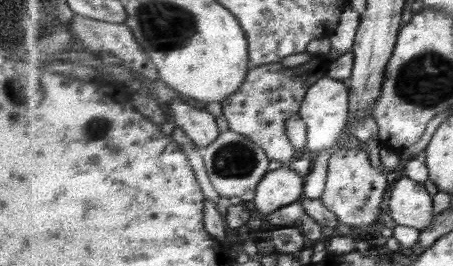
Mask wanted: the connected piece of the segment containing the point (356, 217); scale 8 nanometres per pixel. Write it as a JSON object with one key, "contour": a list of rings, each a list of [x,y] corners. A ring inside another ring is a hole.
{"contour":[[[345,148],[345,150],[336,154],[332,159],[331,175],[327,192],[321,199],[329,210],[332,210],[332,212],[335,212],[335,214],[339,216],[339,220],[341,220],[342,223],[353,227],[363,225],[367,228],[375,224],[375,222],[379,220],[379,216],[381,216],[381,206],[383,206],[385,196],[387,196],[387,192],[389,192],[389,186],[391,186],[391,184],[389,184],[390,180],[390,175],[385,174],[381,168],[378,170],[371,164],[371,156],[369,156],[367,150],[365,152],[362,148],[358,150]]]}

